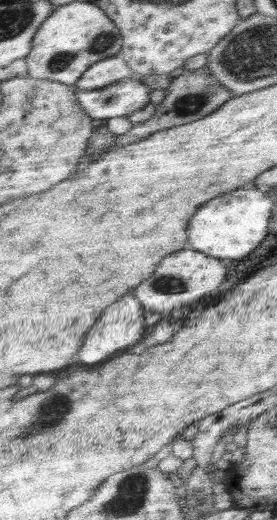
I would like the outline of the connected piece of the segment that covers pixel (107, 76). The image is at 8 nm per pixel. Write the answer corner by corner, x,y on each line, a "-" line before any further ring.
116,56
93,63
73,85
79,90
93,91
123,81
133,74
124,59

